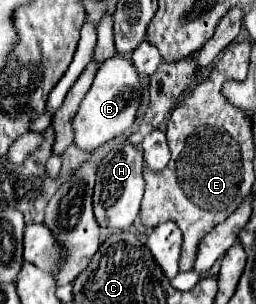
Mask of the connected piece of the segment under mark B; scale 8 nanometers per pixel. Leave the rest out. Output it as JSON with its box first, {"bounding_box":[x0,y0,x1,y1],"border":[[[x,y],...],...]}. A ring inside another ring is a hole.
{"bounding_box":[74,55,142,151],"border":[[[114,55],[106,59],[98,67],[94,83],[86,93],[86,97],[82,99],[80,109],[76,113],[76,119],[74,119],[76,147],[80,147],[82,151],[94,151],[106,141],[114,139],[116,135],[128,131],[136,121],[140,101],[142,101],[142,81],[138,73],[134,73],[134,67],[130,65],[130,61],[126,61],[126,57],[122,55]]]}

